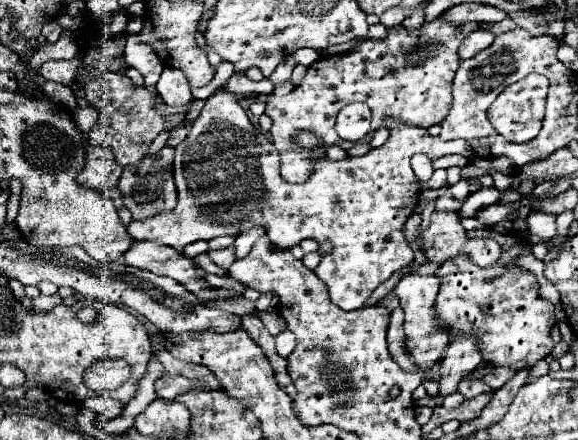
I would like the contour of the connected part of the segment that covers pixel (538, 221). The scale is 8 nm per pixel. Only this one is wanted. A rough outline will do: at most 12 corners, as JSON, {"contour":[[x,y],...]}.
{"contour":[[530,213],[526,225],[530,233],[544,241],[556,236],[556,217]]}

